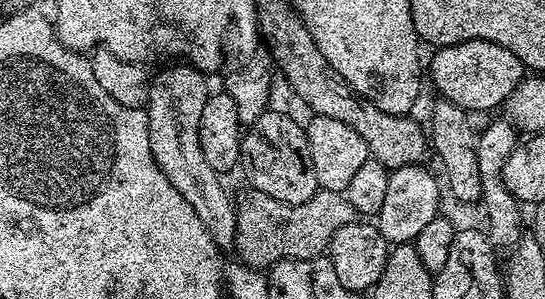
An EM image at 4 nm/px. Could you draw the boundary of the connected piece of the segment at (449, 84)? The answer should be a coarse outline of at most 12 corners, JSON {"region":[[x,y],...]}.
{"region":[[492,41],[440,47],[428,79],[467,113],[509,100],[528,68]]}

